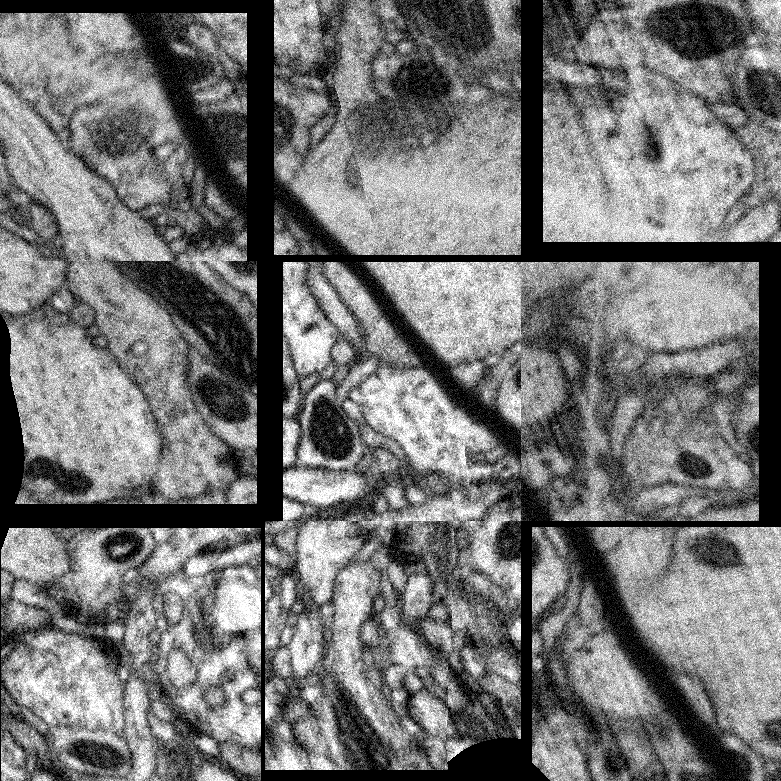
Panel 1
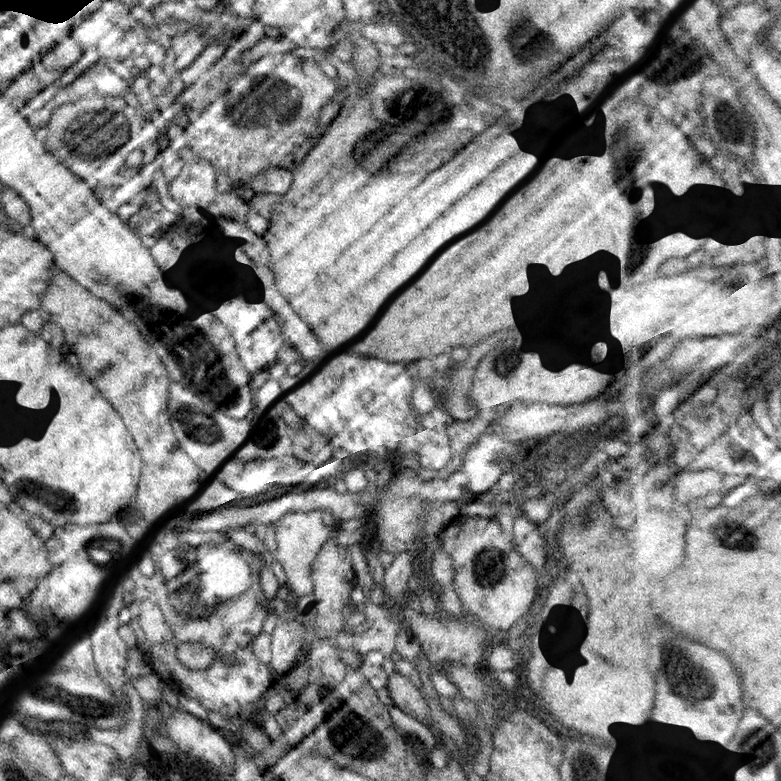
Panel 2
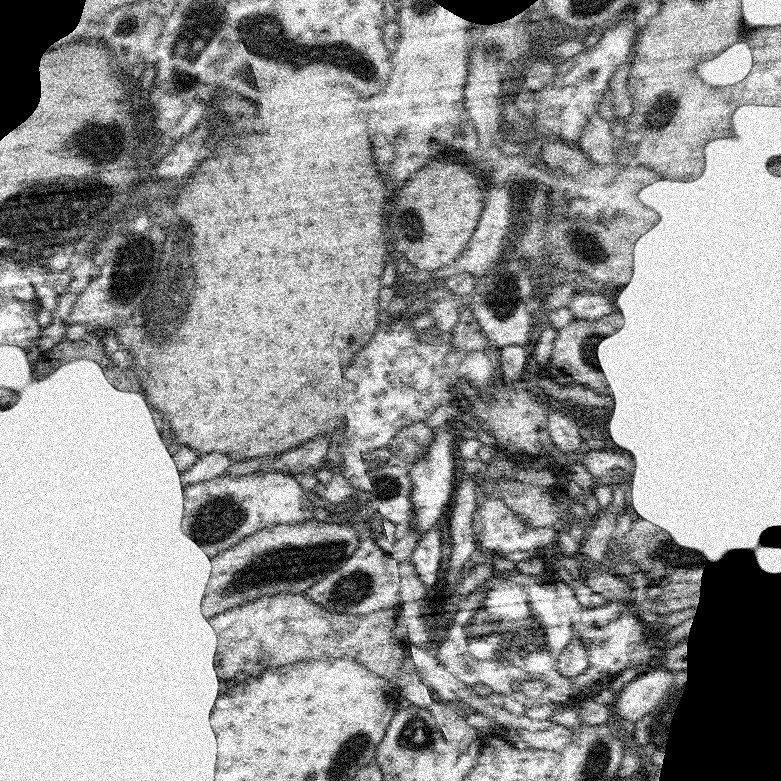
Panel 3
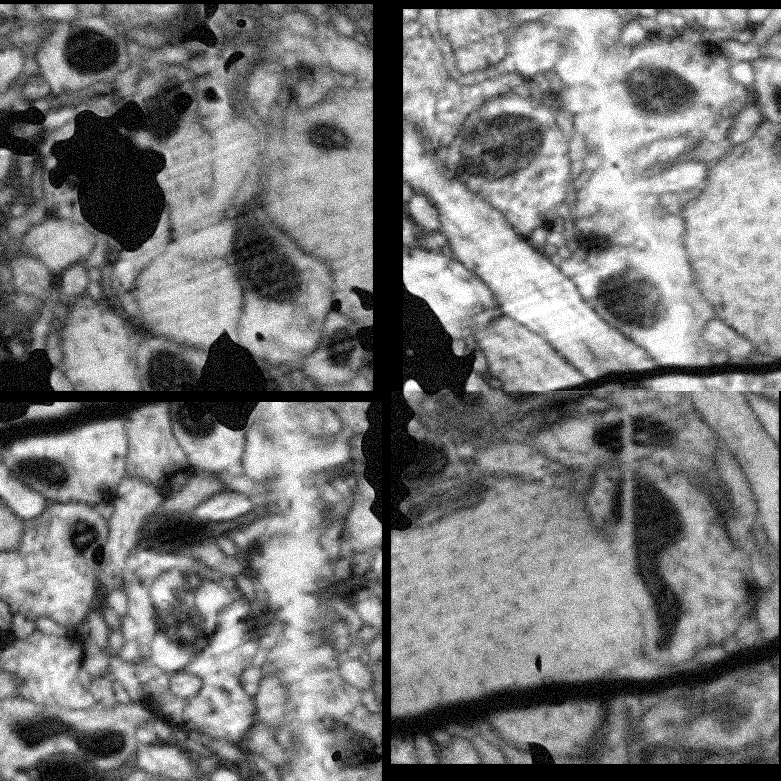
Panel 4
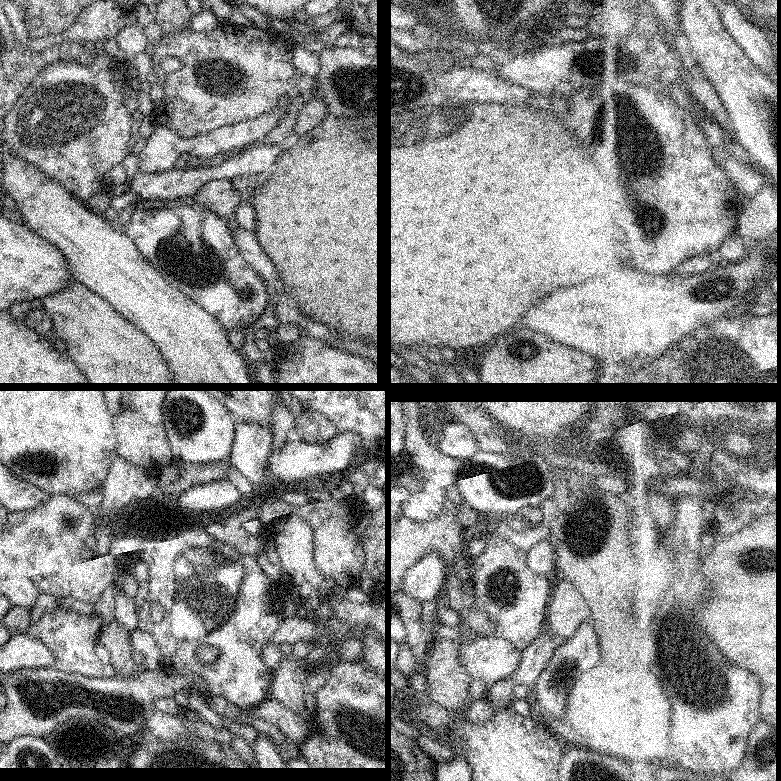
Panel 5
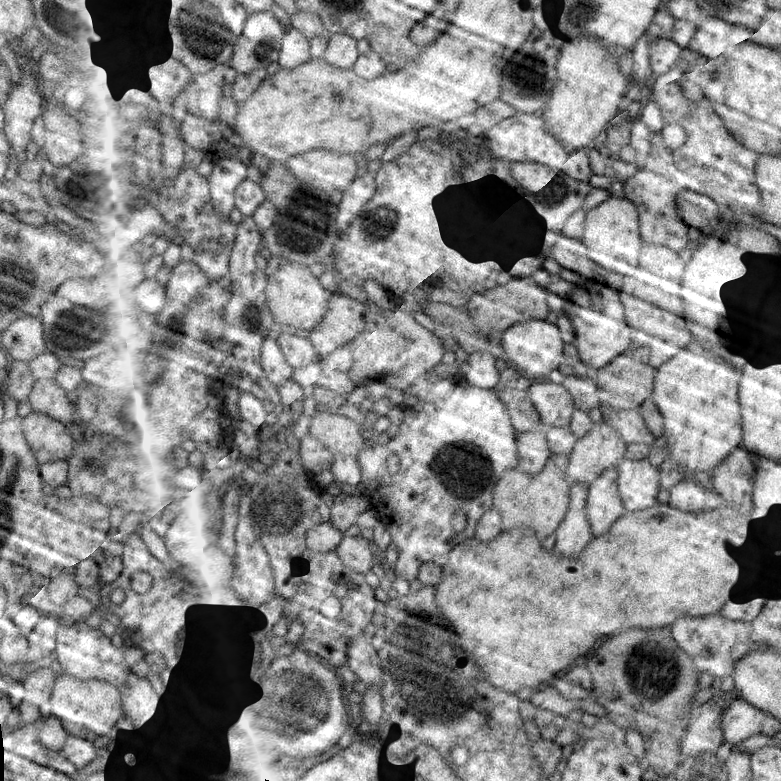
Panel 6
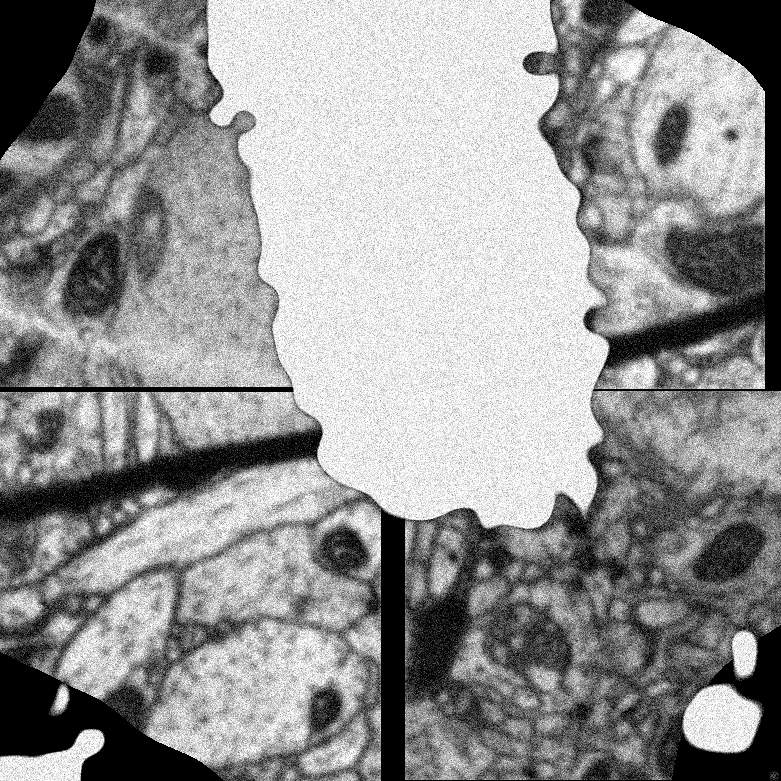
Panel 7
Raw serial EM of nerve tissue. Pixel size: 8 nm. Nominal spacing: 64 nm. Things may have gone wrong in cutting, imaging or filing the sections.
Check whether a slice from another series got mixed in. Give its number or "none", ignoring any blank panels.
6

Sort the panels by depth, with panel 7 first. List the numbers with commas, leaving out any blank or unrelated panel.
7, 5, 4, 3, 2, 1

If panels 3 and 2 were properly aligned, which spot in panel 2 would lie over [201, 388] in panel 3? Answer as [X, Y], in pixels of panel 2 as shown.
[331, 215]

